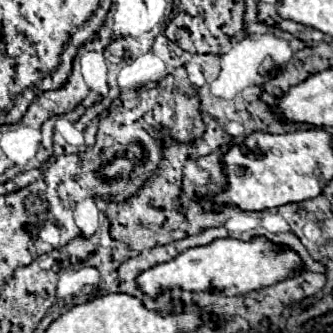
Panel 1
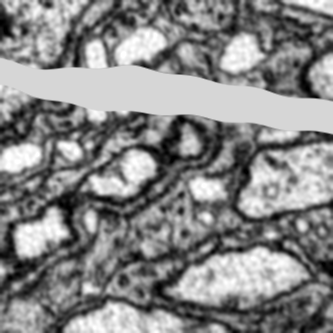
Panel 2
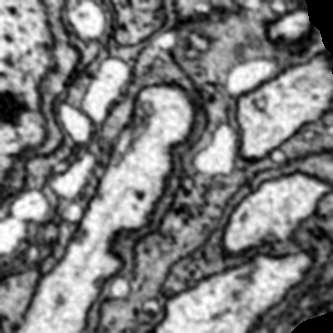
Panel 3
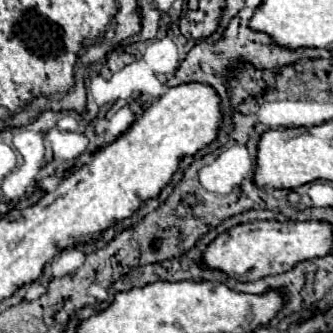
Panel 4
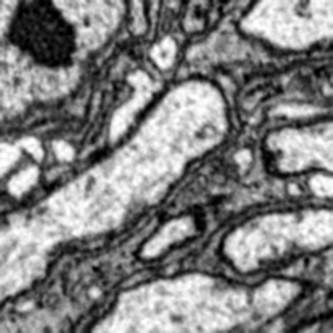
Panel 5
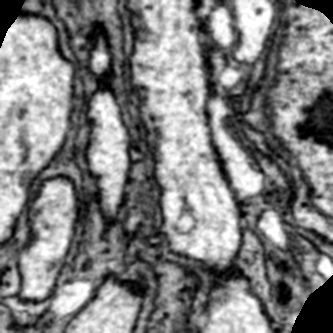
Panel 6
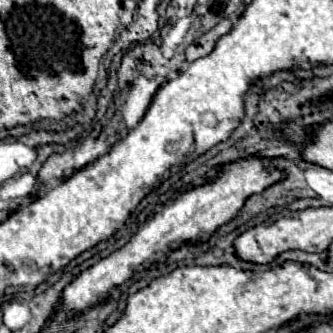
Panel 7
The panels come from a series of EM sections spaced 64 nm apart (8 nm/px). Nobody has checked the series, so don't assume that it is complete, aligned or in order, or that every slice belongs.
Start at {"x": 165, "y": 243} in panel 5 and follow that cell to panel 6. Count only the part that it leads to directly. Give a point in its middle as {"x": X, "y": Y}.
{"x": 107, "y": 156}

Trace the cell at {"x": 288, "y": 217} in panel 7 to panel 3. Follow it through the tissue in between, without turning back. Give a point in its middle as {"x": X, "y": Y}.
{"x": 271, "y": 213}

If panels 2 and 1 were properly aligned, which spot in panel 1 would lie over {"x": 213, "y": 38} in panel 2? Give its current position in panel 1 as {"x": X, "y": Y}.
{"x": 213, "y": 53}

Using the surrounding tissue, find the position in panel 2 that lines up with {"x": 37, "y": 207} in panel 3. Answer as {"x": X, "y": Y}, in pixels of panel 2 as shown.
{"x": 32, "y": 159}

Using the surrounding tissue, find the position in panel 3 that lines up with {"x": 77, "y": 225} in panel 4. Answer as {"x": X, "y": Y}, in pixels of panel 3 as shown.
{"x": 106, "y": 260}

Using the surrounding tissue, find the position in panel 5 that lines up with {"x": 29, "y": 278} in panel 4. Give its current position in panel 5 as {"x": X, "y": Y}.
{"x": 31, "y": 279}

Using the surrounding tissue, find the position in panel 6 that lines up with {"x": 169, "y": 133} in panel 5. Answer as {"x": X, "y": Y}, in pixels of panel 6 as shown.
{"x": 199, "y": 186}

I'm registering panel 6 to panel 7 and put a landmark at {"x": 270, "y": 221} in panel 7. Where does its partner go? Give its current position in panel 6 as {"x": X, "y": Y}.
{"x": 69, "y": 232}

